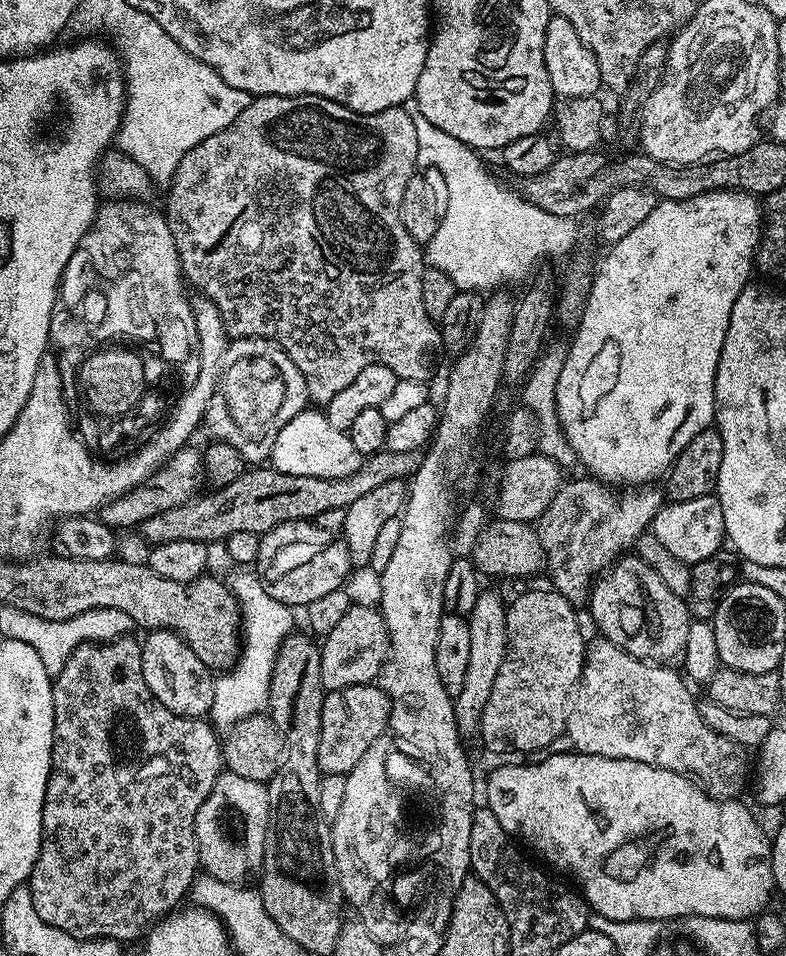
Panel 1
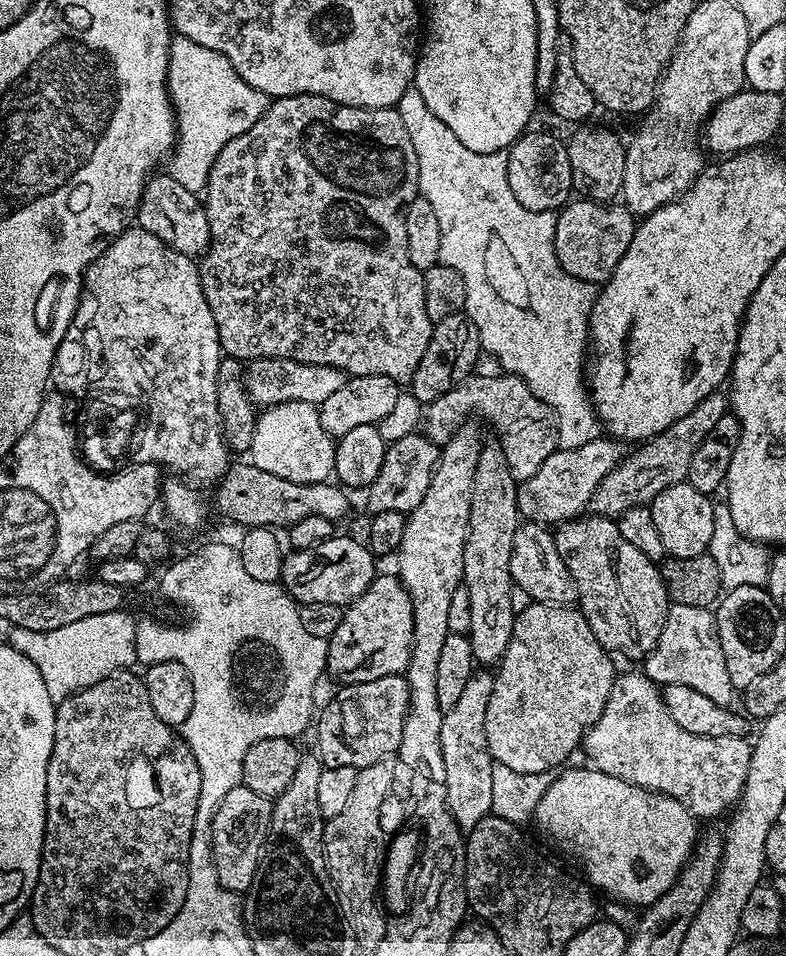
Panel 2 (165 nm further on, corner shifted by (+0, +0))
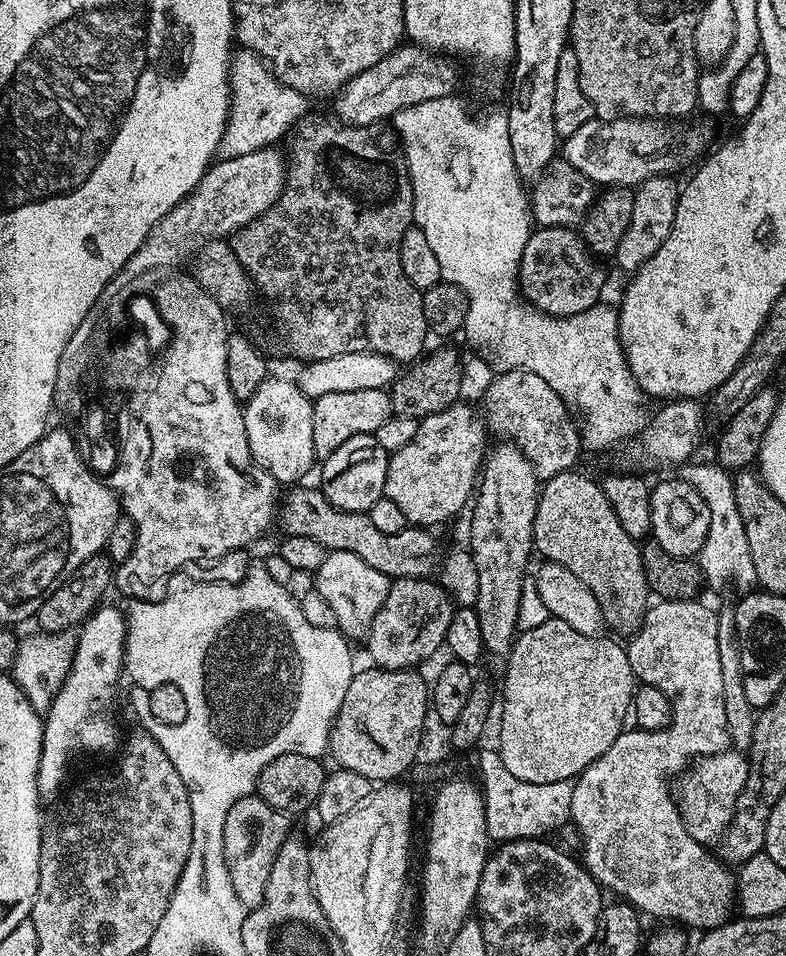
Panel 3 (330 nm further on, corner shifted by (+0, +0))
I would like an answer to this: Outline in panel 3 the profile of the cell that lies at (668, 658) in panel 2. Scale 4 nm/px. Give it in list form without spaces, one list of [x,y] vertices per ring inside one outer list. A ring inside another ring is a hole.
[[[664,598],[659,602],[653,603],[648,611],[644,614],[644,621],[640,624],[640,629],[633,632],[627,641],[626,647],[628,657],[630,658],[630,666],[632,672],[636,675],[640,684],[649,684],[662,692],[668,699],[670,705],[670,719],[663,730],[655,732],[641,732],[639,730],[625,730],[620,733],[618,738],[614,738],[614,746],[610,746],[610,750],[606,750],[606,754],[602,754],[602,758],[598,758],[593,764],[580,773],[576,777],[573,788],[573,800],[570,802],[571,823],[576,823],[576,828],[580,831],[580,836],[584,839],[584,860],[583,867],[587,868],[600,885],[601,889],[617,892],[617,897],[623,898],[633,908],[641,913],[649,912],[652,916],[661,916],[659,919],[664,922],[679,922],[681,925],[687,926],[689,929],[700,928],[699,930],[707,930],[719,926],[716,920],[725,923],[726,905],[729,903],[724,898],[724,892],[730,896],[734,892],[734,884],[730,877],[730,872],[723,868],[714,857],[711,856],[709,849],[705,845],[699,844],[694,838],[690,838],[690,834],[684,829],[684,820],[680,816],[680,806],[677,797],[672,796],[672,788],[668,783],[671,782],[672,776],[676,776],[695,756],[700,758],[709,758],[716,755],[717,752],[725,751],[729,747],[728,731],[726,730],[726,710],[722,707],[722,662],[718,659],[718,615],[715,611],[711,612],[704,604],[699,604],[696,598]]]

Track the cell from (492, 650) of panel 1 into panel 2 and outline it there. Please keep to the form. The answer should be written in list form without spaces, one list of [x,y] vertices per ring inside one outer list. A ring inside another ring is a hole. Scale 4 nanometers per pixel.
[[[488,670],[473,671],[470,682],[466,682],[458,703],[444,712],[442,718],[442,762],[446,766],[446,802],[454,822],[461,830],[471,830],[490,815],[491,798],[493,797],[493,779],[491,778],[494,763],[488,743],[486,742],[486,706],[490,706],[490,690],[494,690],[495,675]]]

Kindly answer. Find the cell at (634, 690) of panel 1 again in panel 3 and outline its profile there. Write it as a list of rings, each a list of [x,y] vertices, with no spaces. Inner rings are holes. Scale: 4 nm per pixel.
[[[734,750],[717,752],[716,755],[701,763],[704,765],[697,770],[696,781],[684,793],[679,793],[678,796],[680,816],[684,820],[684,829],[688,831],[690,838],[694,838],[699,844],[712,846],[716,839],[719,841],[727,833],[728,828],[732,825],[732,819],[736,817],[738,794],[742,794],[742,786],[746,786],[748,763],[743,755]]]

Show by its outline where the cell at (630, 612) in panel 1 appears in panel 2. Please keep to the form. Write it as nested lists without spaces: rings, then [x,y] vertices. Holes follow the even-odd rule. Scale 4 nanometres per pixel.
[[[584,514],[574,520],[565,520],[555,529],[554,535],[558,554],[562,554],[562,562],[566,562],[566,570],[570,570],[570,578],[574,578],[576,583],[579,610],[586,618],[590,630],[594,630],[594,638],[602,642],[609,654],[621,652],[636,662],[643,661],[654,650],[658,634],[662,634],[662,626],[670,607],[659,567],[650,558],[646,558],[642,550],[630,546],[630,542],[622,538],[615,519],[607,516]]]

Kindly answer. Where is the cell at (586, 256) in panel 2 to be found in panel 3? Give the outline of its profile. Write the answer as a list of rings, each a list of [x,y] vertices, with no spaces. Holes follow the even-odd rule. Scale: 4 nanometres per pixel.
[[[537,227],[529,235],[520,255],[518,277],[523,299],[537,312],[547,316],[573,316],[597,303],[604,276],[588,272],[589,253],[583,240],[572,228]]]

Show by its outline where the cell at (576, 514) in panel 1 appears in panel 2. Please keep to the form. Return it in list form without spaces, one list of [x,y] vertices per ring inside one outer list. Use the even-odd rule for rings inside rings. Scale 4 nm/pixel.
[[[723,391],[711,392],[686,418],[674,422],[662,434],[645,440],[639,445],[637,452],[630,452],[617,464],[616,468],[602,478],[598,490],[594,490],[592,501],[589,502],[587,511],[598,516],[615,518],[621,516],[626,510],[630,510],[639,504],[651,505],[653,498],[662,494],[666,486],[683,484],[688,479],[690,462],[694,459],[694,453],[698,446],[702,446],[702,438],[710,434],[715,424],[724,416],[729,415],[730,400]]]

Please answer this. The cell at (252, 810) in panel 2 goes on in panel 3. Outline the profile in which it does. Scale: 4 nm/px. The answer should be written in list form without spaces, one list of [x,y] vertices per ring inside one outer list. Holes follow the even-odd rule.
[[[259,794],[242,798],[230,806],[224,823],[224,857],[234,894],[238,894],[238,902],[242,902],[245,909],[257,908],[264,900],[267,884],[264,876],[270,876],[278,852],[289,839],[288,820],[285,813],[267,804]],[[236,864],[240,864],[240,872],[236,872]]]

